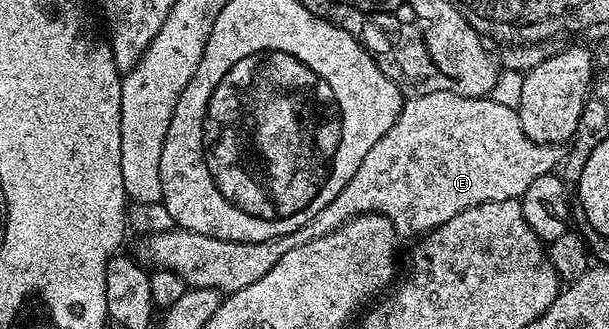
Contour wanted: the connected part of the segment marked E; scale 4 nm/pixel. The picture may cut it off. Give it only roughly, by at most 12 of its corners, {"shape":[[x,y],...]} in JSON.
{"shape":[[403,101],[338,198],[266,242],[174,227],[138,256],[188,288],[254,286],[295,247],[376,212],[420,238],[555,173],[520,113]]}

